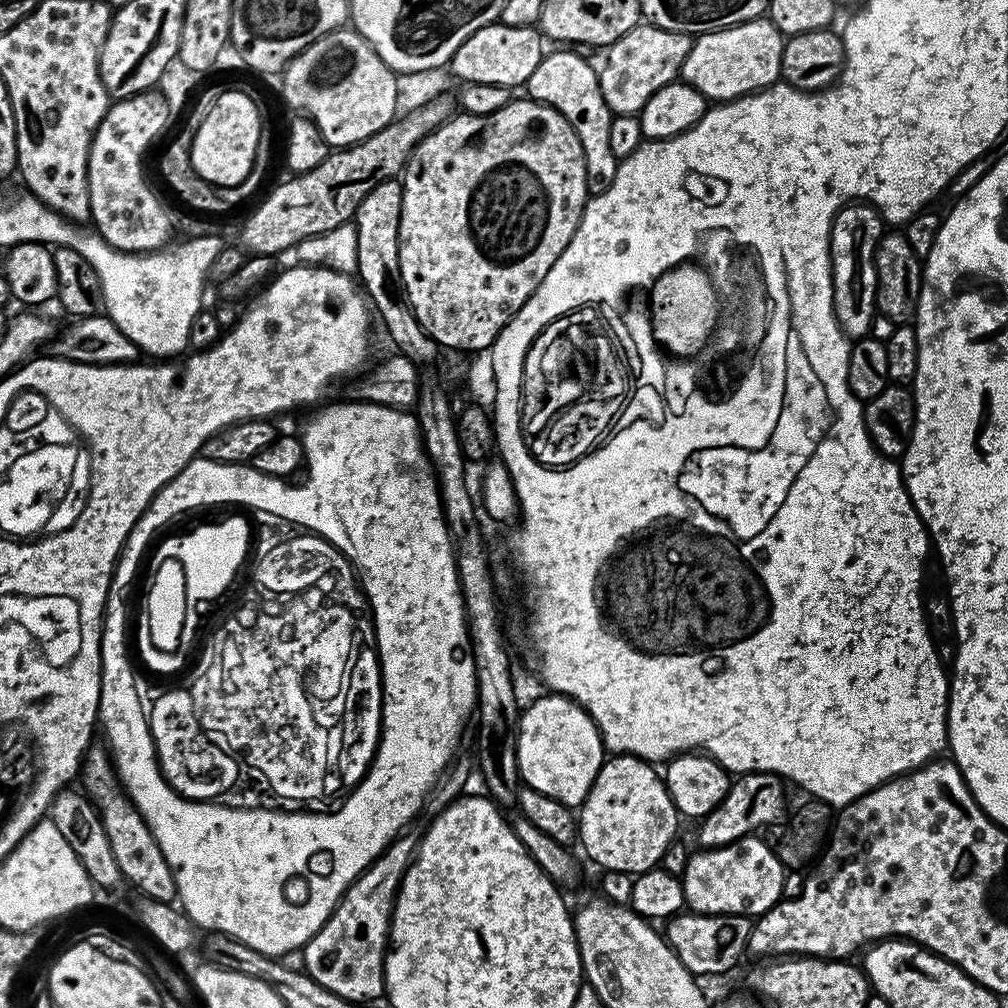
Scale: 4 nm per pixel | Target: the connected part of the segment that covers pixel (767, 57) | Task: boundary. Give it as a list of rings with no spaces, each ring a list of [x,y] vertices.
[[[767,18],[747,20],[732,28],[697,35],[686,62],[680,67],[683,83],[697,88],[712,102],[736,100],[759,92],[781,79],[786,37]]]

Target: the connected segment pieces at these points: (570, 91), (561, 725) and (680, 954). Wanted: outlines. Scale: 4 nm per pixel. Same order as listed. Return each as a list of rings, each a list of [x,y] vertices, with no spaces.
[[[564,50],[568,52],[549,51],[534,66],[534,74],[530,74],[526,85],[530,90],[531,99],[550,106],[570,122],[574,134],[582,142],[584,161],[586,162],[586,186],[592,196],[602,194],[614,182],[618,155],[612,149],[612,120],[614,113],[608,109],[602,98],[600,89],[600,78],[597,69],[591,68],[582,57],[579,51]]]
[[[544,694],[541,700],[536,700],[528,709],[523,709],[519,717],[518,730],[515,733],[514,749],[516,754],[516,767],[519,779],[525,780],[527,787],[536,792],[541,792],[551,799],[567,804],[569,808],[576,810],[584,803],[588,791],[592,789],[592,783],[600,773],[600,767],[606,759],[606,749],[600,730],[592,721],[588,711],[576,701],[568,699],[567,696],[559,694]]]
[[[677,914],[667,921],[666,939],[676,952],[676,957],[686,966],[686,970],[697,978],[708,976],[711,972],[726,972],[748,948],[748,939],[754,924],[747,916],[702,916],[699,914]]]

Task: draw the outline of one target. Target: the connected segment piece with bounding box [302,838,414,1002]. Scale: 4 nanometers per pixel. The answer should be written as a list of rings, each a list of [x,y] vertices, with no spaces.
[[[404,839],[389,844],[384,855],[376,857],[376,861],[352,881],[339,897],[328,921],[303,945],[303,967],[314,970],[316,981],[343,1000],[376,1000],[385,995],[384,958],[390,948],[392,926],[390,906],[396,905],[396,893],[400,891],[398,878],[404,878],[404,874],[398,872],[407,872],[414,859],[414,844]]]

